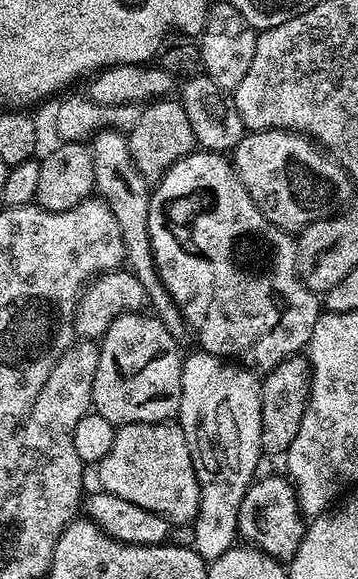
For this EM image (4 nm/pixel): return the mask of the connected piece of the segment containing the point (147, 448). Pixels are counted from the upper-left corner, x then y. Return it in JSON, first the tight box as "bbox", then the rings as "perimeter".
{"bbox":[95,420,201,524],"perimeter":[[[166,420],[163,422],[126,422],[118,425],[115,429],[115,438],[111,444],[111,450],[103,456],[101,462],[96,463],[95,470],[97,470],[97,478],[100,489],[105,490],[108,494],[114,494],[119,496],[119,500],[127,500],[131,504],[139,504],[139,508],[147,508],[151,512],[161,514],[164,518],[172,520],[174,523],[185,522],[185,524],[192,523],[193,519],[197,516],[197,508],[199,506],[199,496],[201,495],[201,489],[197,483],[197,477],[195,476],[195,468],[193,467],[193,461],[189,455],[189,449],[187,448],[187,440],[183,436],[180,425],[176,421]]]}

